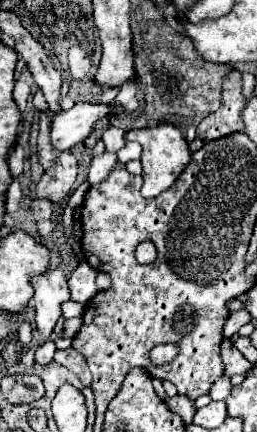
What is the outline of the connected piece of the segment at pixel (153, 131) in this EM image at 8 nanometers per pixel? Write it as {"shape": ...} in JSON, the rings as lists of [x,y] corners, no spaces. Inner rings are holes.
{"shape":[[[160,123],[160,125],[148,127],[148,129],[132,129],[132,131],[126,133],[126,139],[128,141],[138,141],[142,145],[142,157],[140,157],[140,161],[142,161],[142,179],[144,179],[144,185],[142,185],[140,193],[146,199],[154,199],[162,191],[166,191],[180,177],[180,173],[188,167],[190,157],[192,157],[186,139],[170,123]]]}

